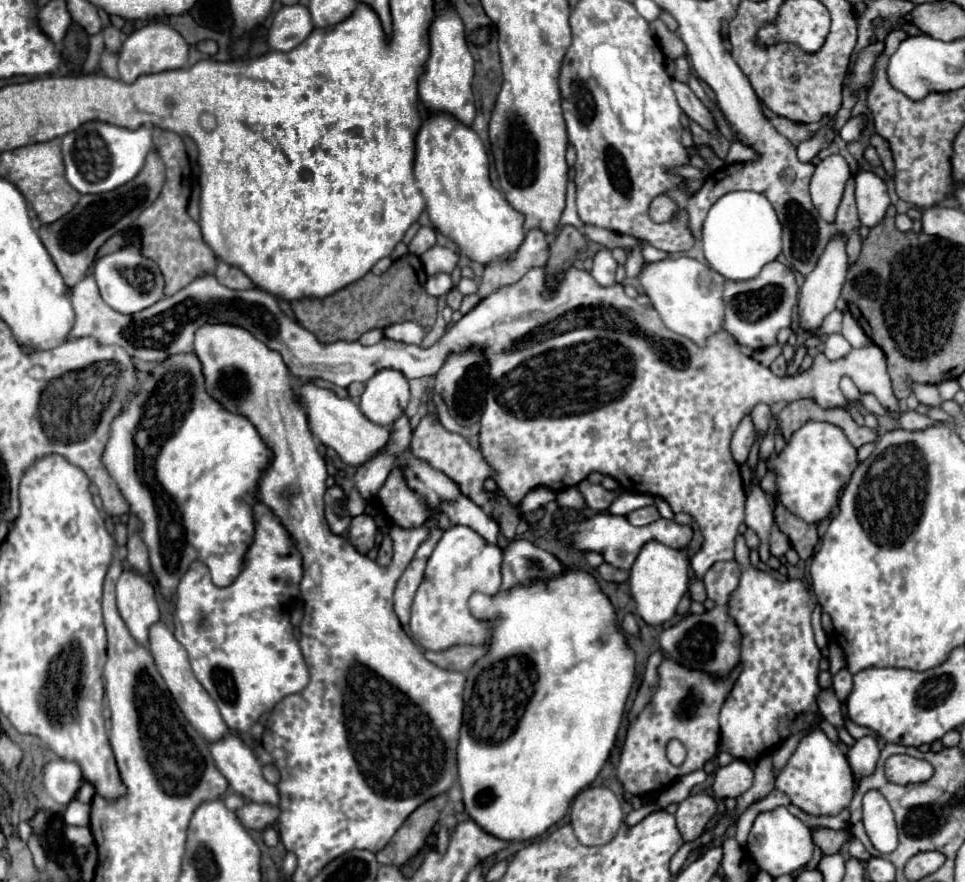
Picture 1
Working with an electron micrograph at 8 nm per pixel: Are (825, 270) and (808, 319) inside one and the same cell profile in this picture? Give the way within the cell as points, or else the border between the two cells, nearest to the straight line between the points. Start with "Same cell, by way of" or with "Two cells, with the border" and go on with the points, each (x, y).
Same cell, by way of (810, 295)

